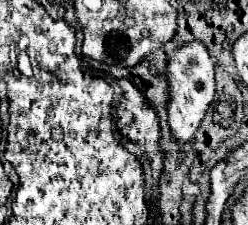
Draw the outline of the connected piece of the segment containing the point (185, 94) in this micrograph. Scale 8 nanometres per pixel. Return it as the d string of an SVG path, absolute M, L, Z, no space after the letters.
M188 42L180 50L170 56L170 102L168 102L168 118L170 128L178 140L188 142L194 138L200 120L204 118L212 98L214 98L214 62L208 56L208 50L200 42Z

